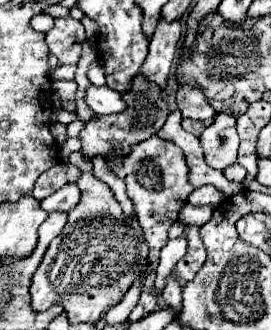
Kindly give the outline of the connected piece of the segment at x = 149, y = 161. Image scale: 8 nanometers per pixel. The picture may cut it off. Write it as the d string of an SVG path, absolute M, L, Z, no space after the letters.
M151 135L149 139L135 145L135 149L131 149L131 153L127 157L111 159L111 161L107 161L107 165L111 167L111 171L117 177L125 179L125 183L127 183L127 193L133 199L139 225L147 239L149 261L151 261L151 265L155 265L159 261L159 251L169 241L167 229L171 227L171 223L177 221L179 209L185 205L189 193L193 191L193 187L187 181L189 169L185 165L183 151L175 143L163 141L161 137Z

